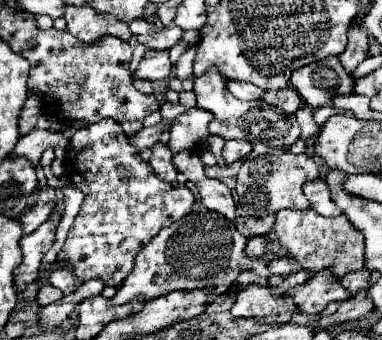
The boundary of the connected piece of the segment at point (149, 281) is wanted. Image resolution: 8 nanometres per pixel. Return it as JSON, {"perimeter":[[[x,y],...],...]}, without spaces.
{"perimeter":[[[193,210],[183,220],[177,220],[169,228],[163,228],[143,250],[135,256],[133,272],[123,280],[123,286],[111,298],[111,304],[125,304],[137,296],[145,296],[145,300],[159,298],[171,290],[195,290],[205,286],[215,286],[209,296],[213,302],[219,294],[227,292],[235,282],[241,270],[255,270],[259,276],[269,278],[267,262],[263,258],[247,258],[245,244],[247,236],[243,236],[231,220],[223,214],[211,210]]]}

